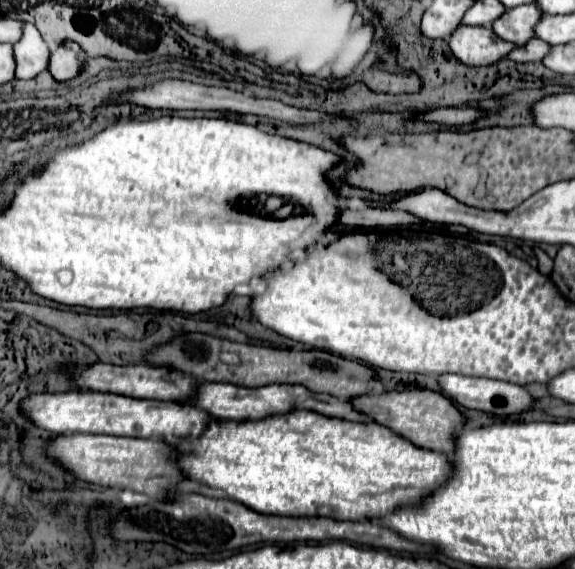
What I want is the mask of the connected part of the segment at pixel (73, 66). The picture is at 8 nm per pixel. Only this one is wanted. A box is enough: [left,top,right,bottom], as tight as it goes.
[49,41,81,81]

